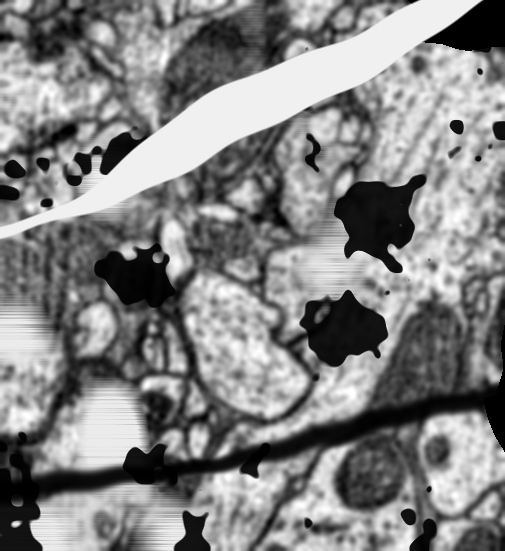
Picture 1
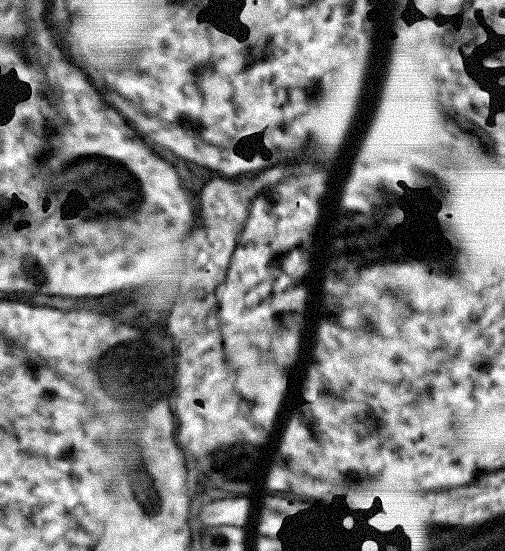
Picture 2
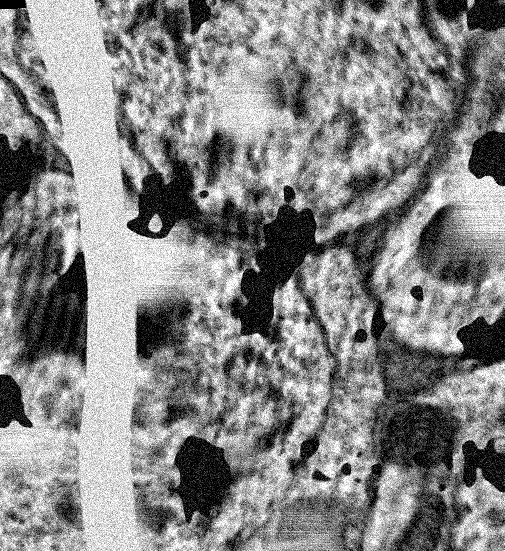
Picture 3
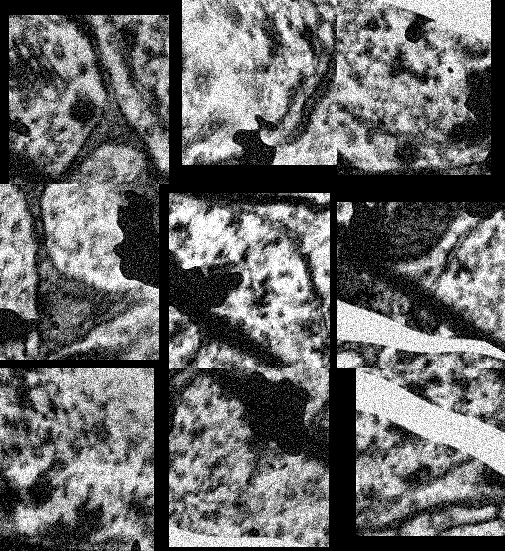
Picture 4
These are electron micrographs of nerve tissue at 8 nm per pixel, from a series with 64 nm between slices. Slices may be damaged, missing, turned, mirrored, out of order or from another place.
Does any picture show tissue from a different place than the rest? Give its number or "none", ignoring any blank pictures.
1

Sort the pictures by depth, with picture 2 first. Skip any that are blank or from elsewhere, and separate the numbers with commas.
2, 3, 4

